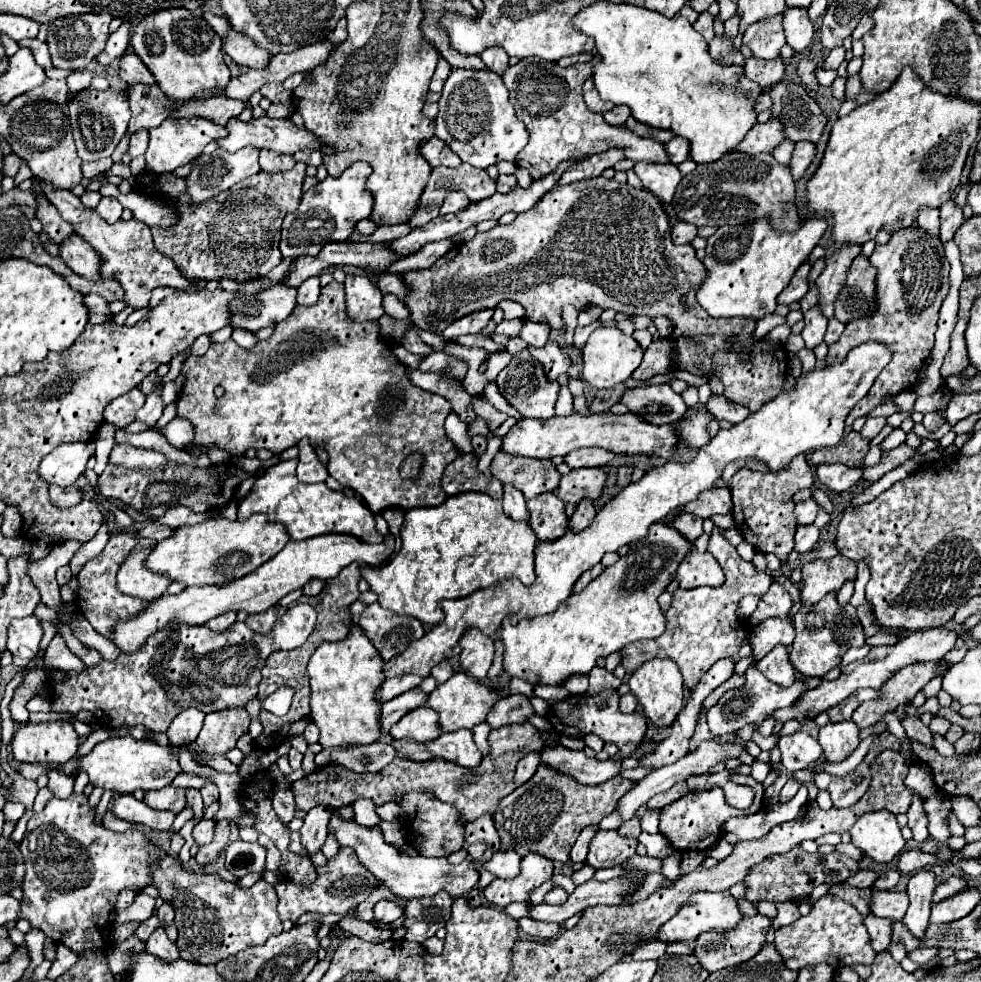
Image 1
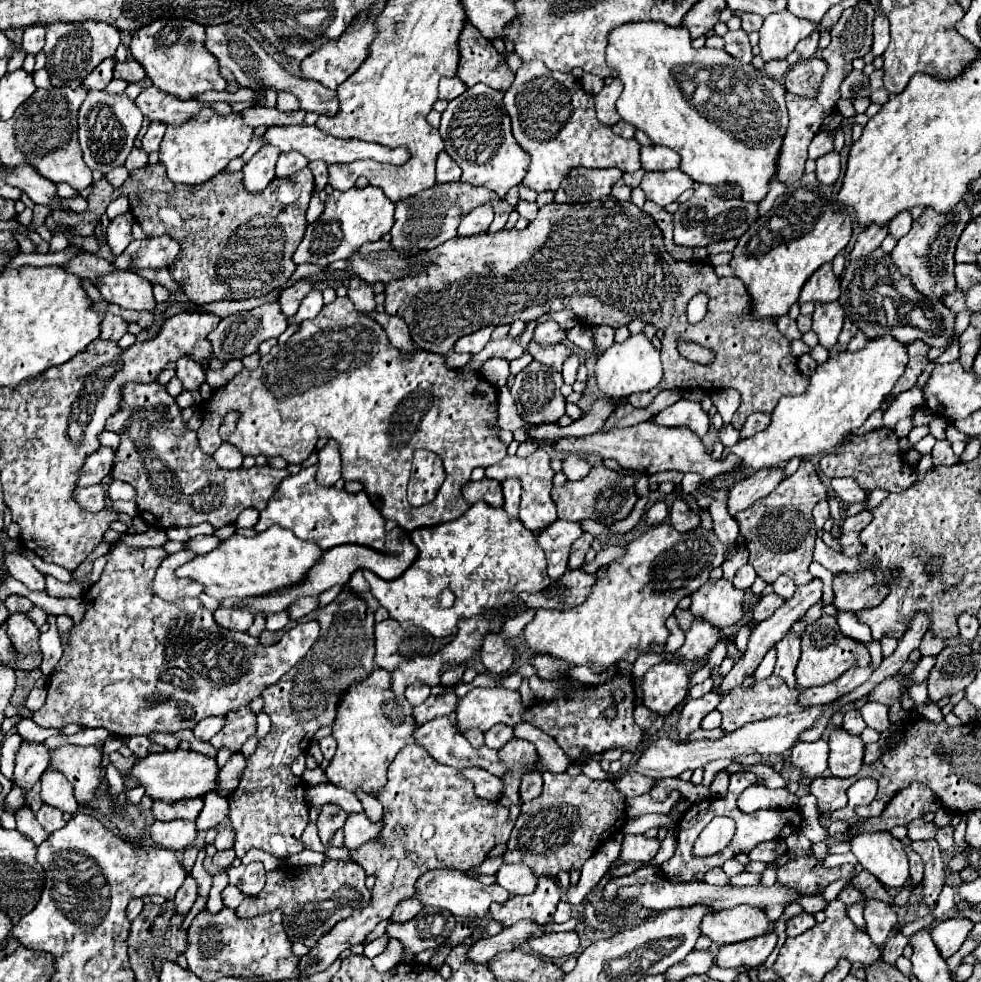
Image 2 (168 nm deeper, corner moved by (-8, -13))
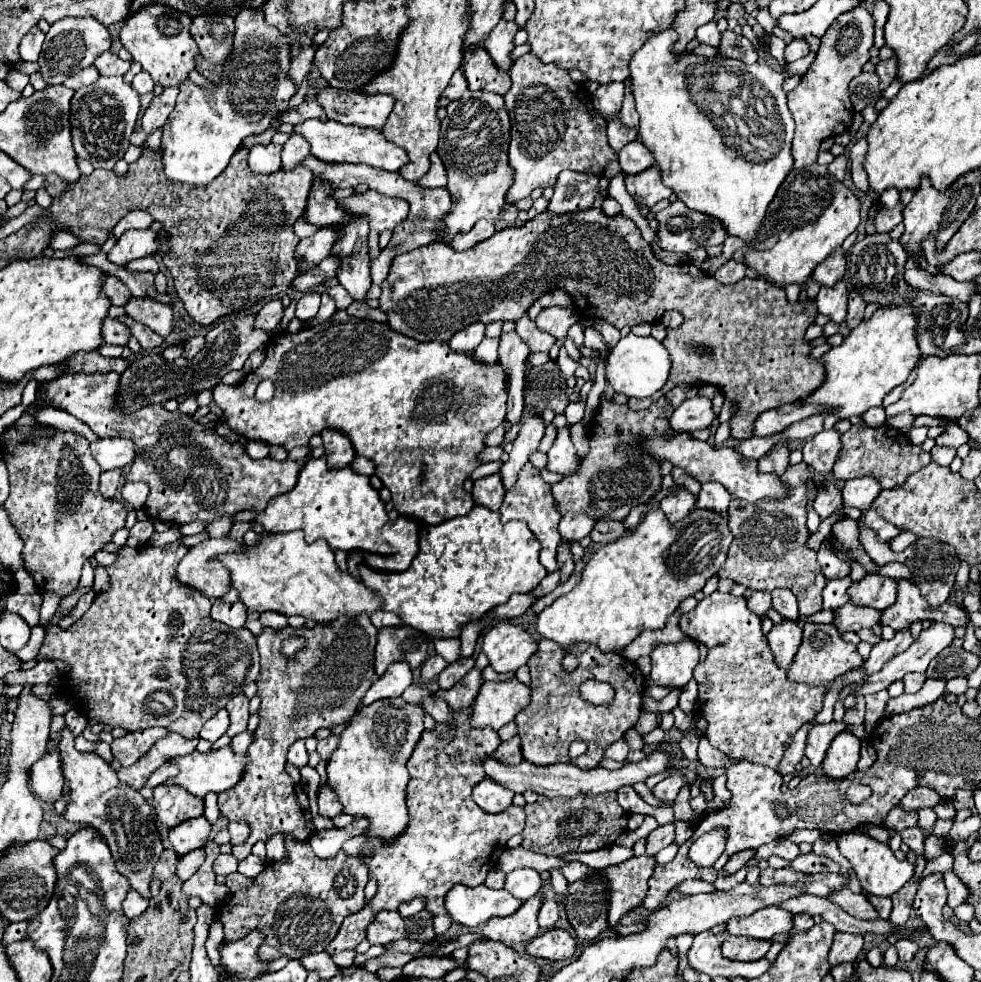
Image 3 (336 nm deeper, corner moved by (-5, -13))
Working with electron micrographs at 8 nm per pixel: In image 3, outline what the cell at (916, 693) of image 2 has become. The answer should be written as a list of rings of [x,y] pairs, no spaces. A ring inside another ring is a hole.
[[[932,623],[928,629],[920,633],[920,637],[908,647],[908,651],[902,651],[896,655],[896,659],[888,661],[876,675],[868,675],[860,683],[860,689],[852,691],[852,695],[868,695],[874,691],[888,689],[890,683],[902,679],[906,673],[920,671],[924,673],[928,669],[928,663],[950,643],[954,641],[954,627],[948,623]]]

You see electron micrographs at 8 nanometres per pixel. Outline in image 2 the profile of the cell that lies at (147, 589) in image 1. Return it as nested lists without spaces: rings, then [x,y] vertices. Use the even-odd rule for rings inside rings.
[[[177,551],[177,553],[169,555],[167,559],[163,559],[163,563],[159,565],[155,579],[153,579],[153,593],[157,597],[161,597],[163,601],[179,601],[179,599],[189,599],[189,597],[199,597],[199,593],[203,593],[201,583],[173,577],[173,571],[177,567],[185,565],[187,561],[191,561],[193,557],[195,557],[195,553],[191,553],[191,551]]]

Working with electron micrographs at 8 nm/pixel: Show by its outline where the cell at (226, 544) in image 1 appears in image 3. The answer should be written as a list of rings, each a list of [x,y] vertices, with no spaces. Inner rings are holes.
[[[300,531],[292,533],[276,533],[262,537],[262,543],[256,547],[246,547],[248,551],[240,553],[228,553],[220,555],[220,561],[230,569],[232,573],[232,587],[240,593],[240,601],[248,607],[248,611],[276,611],[286,617],[300,615],[304,619],[312,619],[316,625],[330,625],[338,617],[356,617],[360,613],[372,615],[374,611],[384,609],[384,601],[364,587],[362,581],[354,579],[350,573],[340,571],[334,561],[334,551],[324,543],[324,539],[316,539],[314,543],[306,543]]]

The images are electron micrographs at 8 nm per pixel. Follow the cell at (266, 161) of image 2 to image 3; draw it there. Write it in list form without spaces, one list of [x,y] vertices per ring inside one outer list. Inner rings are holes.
[[[274,143],[254,145],[250,149],[250,159],[248,159],[252,171],[256,171],[256,173],[272,173],[272,171],[280,169],[282,167],[280,151],[282,151],[282,145],[274,145]]]

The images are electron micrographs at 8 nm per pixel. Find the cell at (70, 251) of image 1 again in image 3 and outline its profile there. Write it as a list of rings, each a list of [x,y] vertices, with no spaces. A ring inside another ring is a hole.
[[[132,297],[130,303],[126,303],[126,313],[128,317],[144,323],[146,327],[150,327],[152,331],[156,331],[160,337],[168,337],[172,331],[172,307],[170,305],[162,305],[158,301],[152,299],[136,299]]]

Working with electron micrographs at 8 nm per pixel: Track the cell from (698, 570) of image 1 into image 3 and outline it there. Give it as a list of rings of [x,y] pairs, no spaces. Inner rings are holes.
[[[714,591],[690,613],[682,615],[680,629],[690,639],[698,639],[698,643],[708,647],[704,663],[694,671],[698,681],[696,711],[708,721],[704,737],[732,759],[748,759],[776,769],[796,731],[822,709],[826,687],[788,681],[786,671],[774,661],[760,627],[760,617],[748,611],[744,597]]]

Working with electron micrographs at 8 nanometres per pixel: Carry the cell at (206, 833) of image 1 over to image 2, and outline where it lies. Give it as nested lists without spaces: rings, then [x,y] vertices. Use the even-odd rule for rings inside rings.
[[[219,829],[219,831],[217,831],[217,837],[215,837],[215,841],[213,841],[213,845],[215,845],[217,851],[221,851],[221,849],[231,849],[233,843],[235,843],[235,837],[233,837],[233,831],[231,831],[231,829]]]

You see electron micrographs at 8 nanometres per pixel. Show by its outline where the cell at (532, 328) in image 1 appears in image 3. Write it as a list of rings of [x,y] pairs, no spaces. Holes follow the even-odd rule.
[[[568,305],[568,307],[544,307],[538,317],[536,317],[536,325],[554,335],[556,339],[564,339],[568,329],[580,321],[580,315],[576,311],[574,305]]]

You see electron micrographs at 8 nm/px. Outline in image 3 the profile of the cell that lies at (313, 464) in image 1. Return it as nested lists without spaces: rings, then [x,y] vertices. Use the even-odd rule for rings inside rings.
[[[324,429],[320,435],[324,439],[328,465],[330,467],[348,467],[352,463],[352,459],[356,457],[352,441],[342,431],[332,431],[332,429]]]

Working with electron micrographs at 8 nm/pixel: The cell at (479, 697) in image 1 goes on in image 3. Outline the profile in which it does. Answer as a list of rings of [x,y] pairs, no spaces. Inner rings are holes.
[[[516,677],[508,681],[486,681],[480,695],[472,703],[472,725],[492,727],[498,731],[510,723],[524,707],[528,707],[530,687],[520,683]]]

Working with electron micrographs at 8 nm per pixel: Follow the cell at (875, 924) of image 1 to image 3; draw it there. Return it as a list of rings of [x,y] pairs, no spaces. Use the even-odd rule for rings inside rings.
[[[908,939],[896,941],[894,947],[898,949],[898,957],[900,957],[900,961],[904,961],[904,963],[910,963],[910,961],[914,959],[914,955],[918,953],[918,949],[920,949],[916,943],[912,943],[912,941],[908,941]]]

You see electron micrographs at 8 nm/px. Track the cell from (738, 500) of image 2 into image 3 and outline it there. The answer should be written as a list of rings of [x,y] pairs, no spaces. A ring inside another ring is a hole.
[[[782,443],[782,445],[776,445],[768,455],[764,455],[762,461],[758,461],[758,469],[762,473],[782,475],[788,467],[788,459],[790,459],[790,447],[788,443]]]

